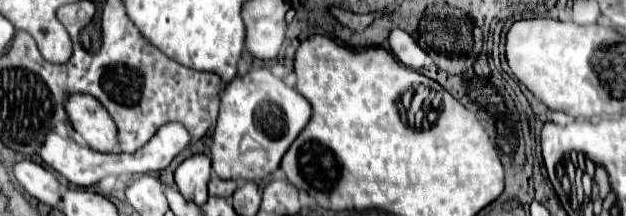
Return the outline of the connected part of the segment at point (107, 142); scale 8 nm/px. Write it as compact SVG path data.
M74 94L66 100L66 112L74 130L100 152L114 152L118 146L118 128L108 110L86 94Z

